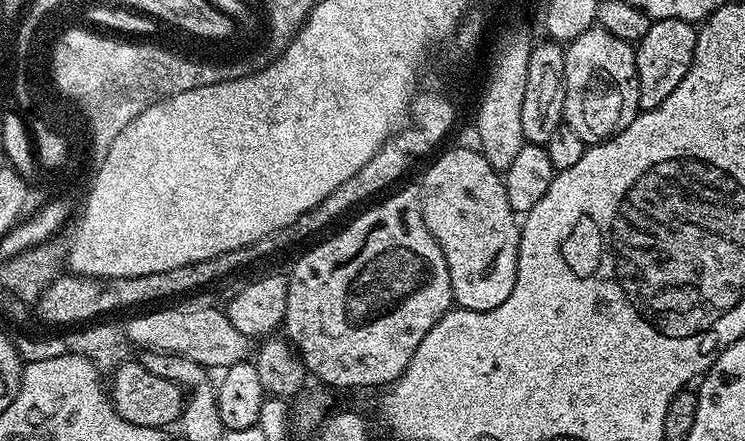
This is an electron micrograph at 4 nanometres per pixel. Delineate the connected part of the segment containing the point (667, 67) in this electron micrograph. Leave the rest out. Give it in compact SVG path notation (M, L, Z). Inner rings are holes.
M652 20L646 34L635 45L636 69L640 83L640 107L657 108L686 78L694 58L697 29L686 20Z

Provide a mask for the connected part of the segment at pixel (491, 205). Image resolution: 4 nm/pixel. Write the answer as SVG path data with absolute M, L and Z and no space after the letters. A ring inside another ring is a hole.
M452 148L442 153L425 170L424 185L418 188L418 195L424 225L442 250L450 270L455 307L466 312L485 312L502 306L502 302L510 298L510 290L514 290L514 278L518 274L521 221L510 206L510 198L506 198L503 175L492 168L490 162L486 162L483 152L472 148Z

